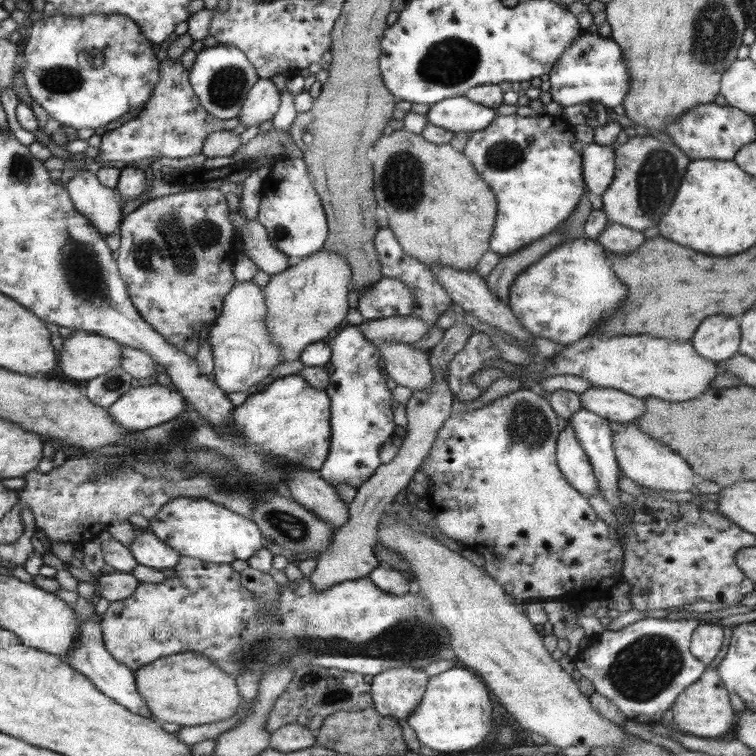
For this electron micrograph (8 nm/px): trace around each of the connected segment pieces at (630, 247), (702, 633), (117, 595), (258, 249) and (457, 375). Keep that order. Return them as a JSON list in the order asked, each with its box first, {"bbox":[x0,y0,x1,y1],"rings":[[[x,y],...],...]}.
[{"bbox":[598,223,645,254],"rings":[[[609,223],[608,227],[598,235],[598,242],[605,247],[606,251],[628,254],[634,253],[636,249],[645,244],[643,232],[636,232],[630,227],[622,226],[618,223]]]},{"bbox":[692,622,728,666],"rings":[[[701,622],[692,636],[692,653],[706,663],[706,666],[710,666],[728,635],[724,634],[724,628],[720,624]]]},{"bbox":[96,571,141,603],"rings":[[[114,571],[112,574],[100,574],[96,579],[97,598],[104,598],[109,603],[125,600],[133,597],[141,583],[132,573]]]},{"bbox":[230,207,292,275],"rings":[[[239,207],[230,209],[230,218],[233,219],[234,230],[238,230],[238,234],[242,236],[242,248],[246,256],[253,260],[258,269],[269,275],[288,270],[292,265],[290,256],[274,246],[266,227],[256,219],[246,219],[238,210]]]},{"bbox":[447,335,501,403],"rings":[[[471,335],[465,347],[448,364],[447,381],[458,400],[470,403],[482,396],[483,390],[472,381],[472,376],[482,368],[491,366],[489,363],[493,359],[497,361],[501,358],[490,341],[490,335]]]}]

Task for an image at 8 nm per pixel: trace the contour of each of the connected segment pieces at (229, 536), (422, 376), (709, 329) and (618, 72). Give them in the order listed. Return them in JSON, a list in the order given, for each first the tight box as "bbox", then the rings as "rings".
[{"bbox":[148,498,266,564],"rings":[[[174,498],[149,522],[148,530],[177,550],[181,556],[214,564],[231,564],[234,560],[248,561],[264,547],[266,540],[261,534],[261,528],[252,518],[246,518],[230,511],[228,507],[204,499]]]},{"bbox":[377,341,435,391],"rings":[[[390,341],[378,345],[377,349],[382,354],[386,374],[390,374],[398,385],[416,391],[434,384],[435,375],[429,363],[429,352],[416,349],[410,343]]]},{"bbox":[690,316,741,362],"rings":[[[710,316],[690,340],[712,362],[722,362],[740,353],[741,326],[730,316]]]},{"bbox":[548,31,630,110],"rings":[[[582,31],[548,73],[552,100],[563,108],[573,104],[600,102],[608,110],[620,106],[630,90],[630,72],[625,54],[611,36]]]}]

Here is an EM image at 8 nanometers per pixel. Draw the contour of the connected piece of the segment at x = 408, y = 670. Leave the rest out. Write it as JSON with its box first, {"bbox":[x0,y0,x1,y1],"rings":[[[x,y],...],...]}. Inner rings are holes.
{"bbox":[370,666,429,720],"rings":[[[412,666],[388,669],[377,674],[370,683],[373,707],[386,717],[408,720],[421,704],[429,678],[424,669]]]}

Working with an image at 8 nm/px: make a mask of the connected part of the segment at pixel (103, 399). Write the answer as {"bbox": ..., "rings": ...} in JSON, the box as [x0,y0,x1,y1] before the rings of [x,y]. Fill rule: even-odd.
{"bbox":[86,366,132,408],"rings":[[[121,366],[86,382],[86,394],[98,406],[110,408],[132,389],[132,377]]]}

